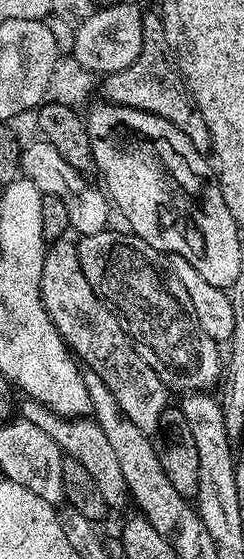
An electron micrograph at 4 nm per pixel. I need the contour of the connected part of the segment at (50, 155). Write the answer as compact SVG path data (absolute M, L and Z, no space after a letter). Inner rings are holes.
M36 141L24 148L21 153L21 175L36 185L42 195L54 195L67 205L67 217L70 228L77 233L92 233L106 230L110 226L109 211L111 200L100 186L97 187L86 176L80 175L63 157L59 157L55 145L44 141Z

